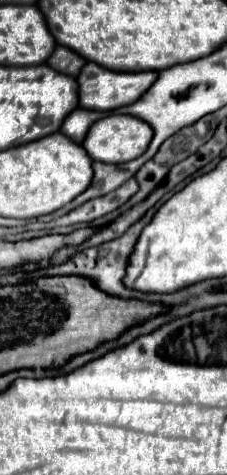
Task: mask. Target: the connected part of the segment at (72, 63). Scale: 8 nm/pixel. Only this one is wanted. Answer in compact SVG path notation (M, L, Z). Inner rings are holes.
M57 45L57 47L55 47L55 53L47 59L47 63L49 63L53 69L57 69L59 73L77 77L77 75L79 75L79 69L81 69L87 61L85 61L81 55L77 55L75 51L71 51L69 47Z

